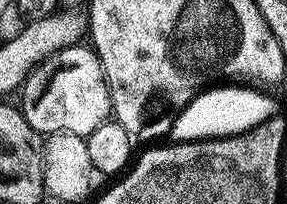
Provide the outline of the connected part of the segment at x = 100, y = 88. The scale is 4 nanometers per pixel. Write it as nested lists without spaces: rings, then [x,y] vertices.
[[[88,44],[72,45],[51,55],[31,70],[19,90],[19,108],[36,133],[74,133],[88,137],[95,127],[110,120],[113,104],[101,60]]]

